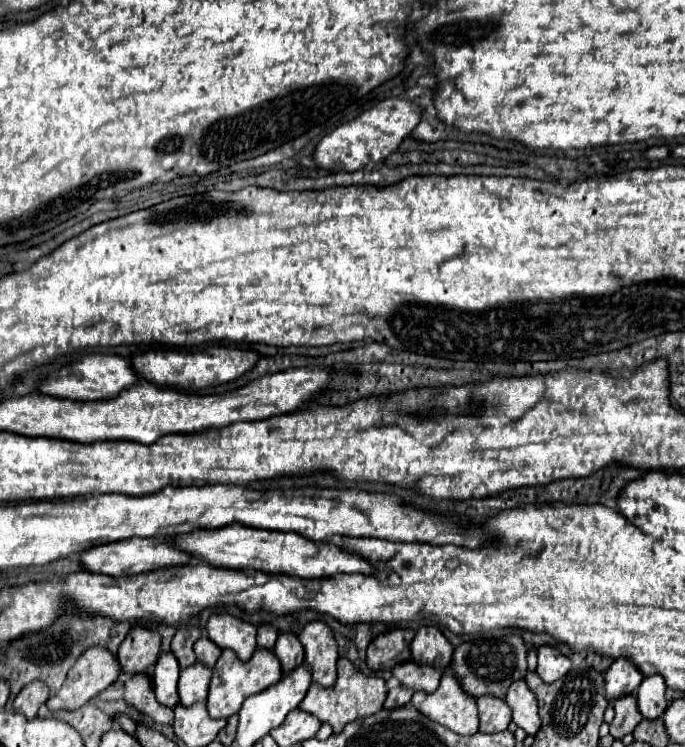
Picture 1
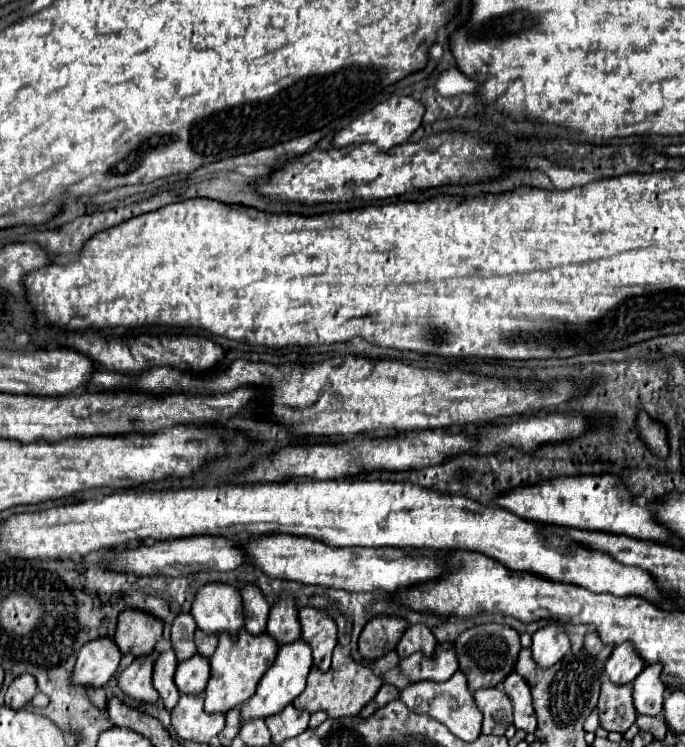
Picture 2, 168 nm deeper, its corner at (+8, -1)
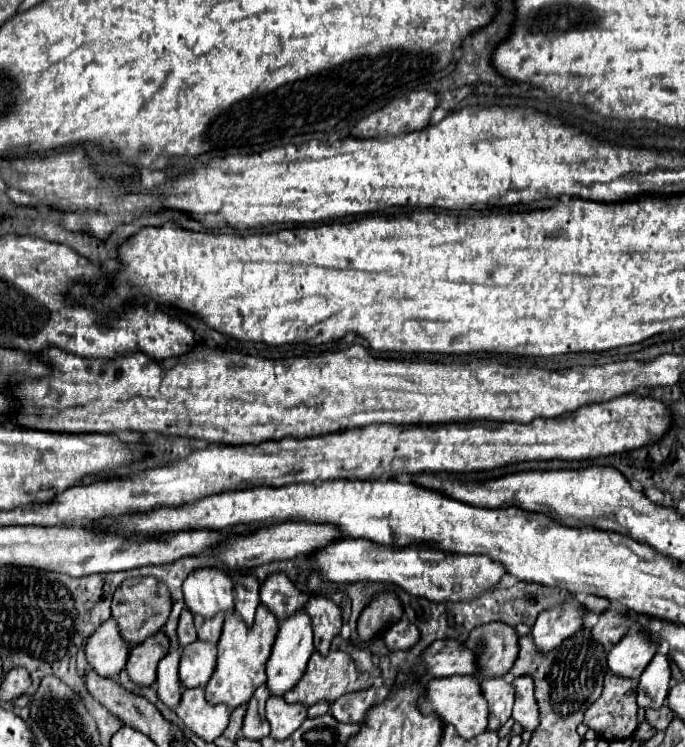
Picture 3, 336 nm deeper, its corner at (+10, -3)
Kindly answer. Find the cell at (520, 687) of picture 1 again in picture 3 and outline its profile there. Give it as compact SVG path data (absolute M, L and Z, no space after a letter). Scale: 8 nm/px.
M523 675L515 677L513 685L517 689L515 705L513 705L513 719L523 725L527 731L535 731L539 725L539 707L533 693L533 679Z

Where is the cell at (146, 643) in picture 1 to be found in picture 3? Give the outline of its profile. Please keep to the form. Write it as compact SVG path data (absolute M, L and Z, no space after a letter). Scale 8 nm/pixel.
M135 577L135 579L127 579L123 581L115 595L113 595L113 619L119 625L119 631L123 635L125 641L133 641L133 643L141 643L147 637L155 635L167 621L169 613L171 613L171 595L169 589L159 583L153 577Z

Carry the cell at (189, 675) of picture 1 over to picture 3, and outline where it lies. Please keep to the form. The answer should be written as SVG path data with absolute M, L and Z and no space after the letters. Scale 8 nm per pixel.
M199 639L183 647L181 651L181 667L179 677L185 689L189 687L205 687L215 671L217 649L213 643L201 643Z

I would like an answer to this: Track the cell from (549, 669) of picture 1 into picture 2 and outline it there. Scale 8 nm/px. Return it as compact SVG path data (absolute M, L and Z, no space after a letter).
M557 623L545 625L533 635L533 645L531 645L533 661L539 667L547 669L547 667L559 663L567 655L569 647L571 647L571 643L561 625L557 625Z

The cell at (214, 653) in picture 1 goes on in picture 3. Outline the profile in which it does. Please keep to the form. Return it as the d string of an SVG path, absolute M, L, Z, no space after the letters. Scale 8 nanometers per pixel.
M201 615L195 617L195 627L197 627L197 637L201 641L217 643L221 637L221 627L223 627L223 615L215 615L213 619L201 619Z

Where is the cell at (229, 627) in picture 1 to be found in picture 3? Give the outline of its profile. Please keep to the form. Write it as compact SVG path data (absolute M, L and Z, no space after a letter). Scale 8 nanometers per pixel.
M203 567L183 583L185 605L195 615L213 617L219 611L233 611L233 579L225 569Z

